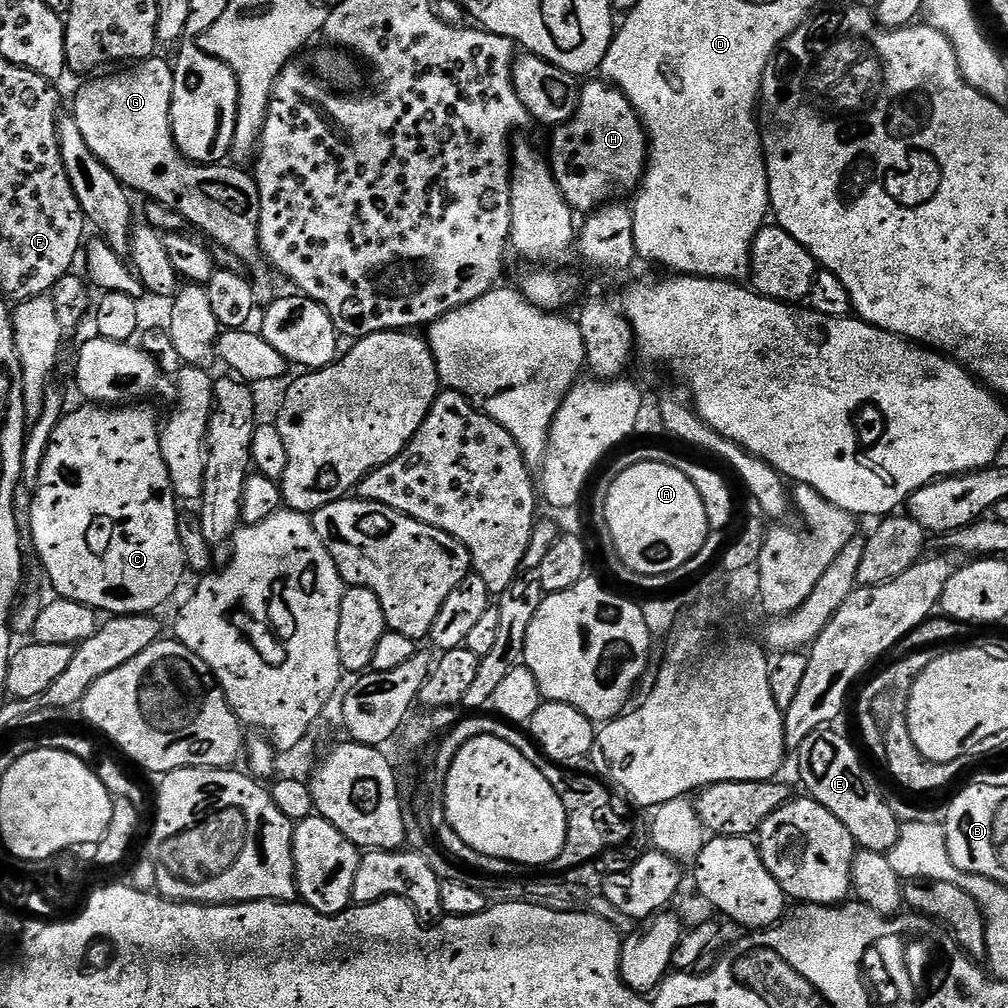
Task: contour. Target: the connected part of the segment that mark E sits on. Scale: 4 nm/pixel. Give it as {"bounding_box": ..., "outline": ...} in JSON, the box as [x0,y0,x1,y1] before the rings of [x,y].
{"bounding_box":[798,727,902,854],"outline":[[[835,727],[820,728],[798,749],[800,756],[800,780],[811,799],[817,800],[850,834],[865,852],[887,854],[898,842],[902,823],[894,809],[888,805],[880,784],[864,769],[856,748]]]}

